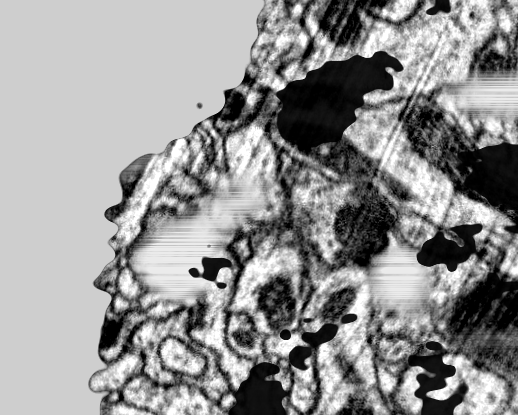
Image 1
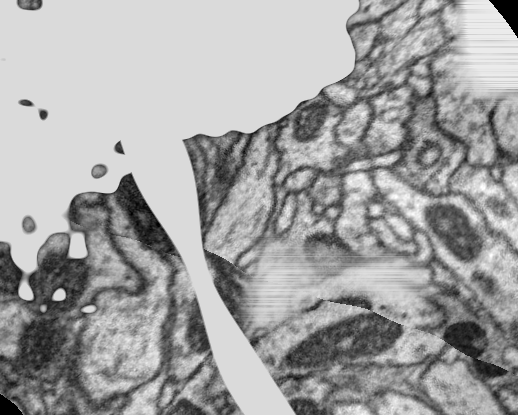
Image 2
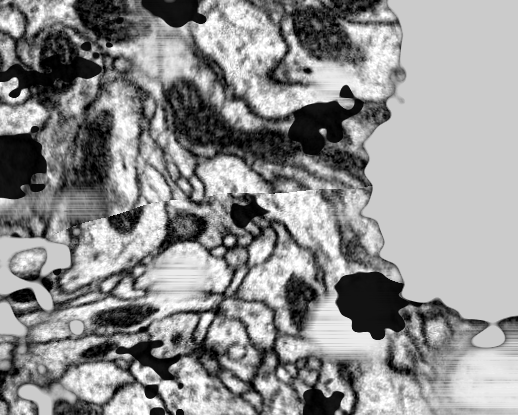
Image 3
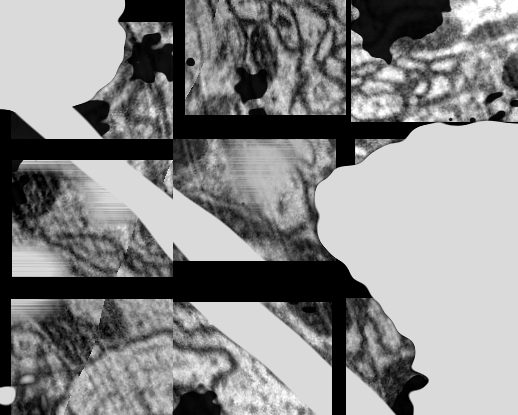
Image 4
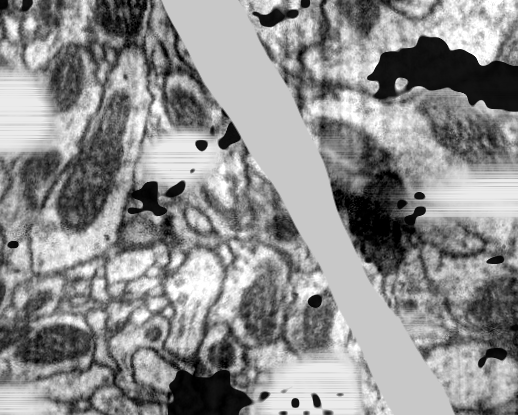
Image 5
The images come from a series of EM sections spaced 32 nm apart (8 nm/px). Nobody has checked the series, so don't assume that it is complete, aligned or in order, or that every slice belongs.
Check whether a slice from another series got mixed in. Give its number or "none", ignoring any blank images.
none

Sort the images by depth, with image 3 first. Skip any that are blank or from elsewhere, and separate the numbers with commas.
3, 2, 4, 1, 5

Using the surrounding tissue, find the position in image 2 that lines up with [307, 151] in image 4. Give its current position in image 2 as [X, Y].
[282, 226]

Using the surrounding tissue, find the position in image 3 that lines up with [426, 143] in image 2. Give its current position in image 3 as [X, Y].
[187, 344]

